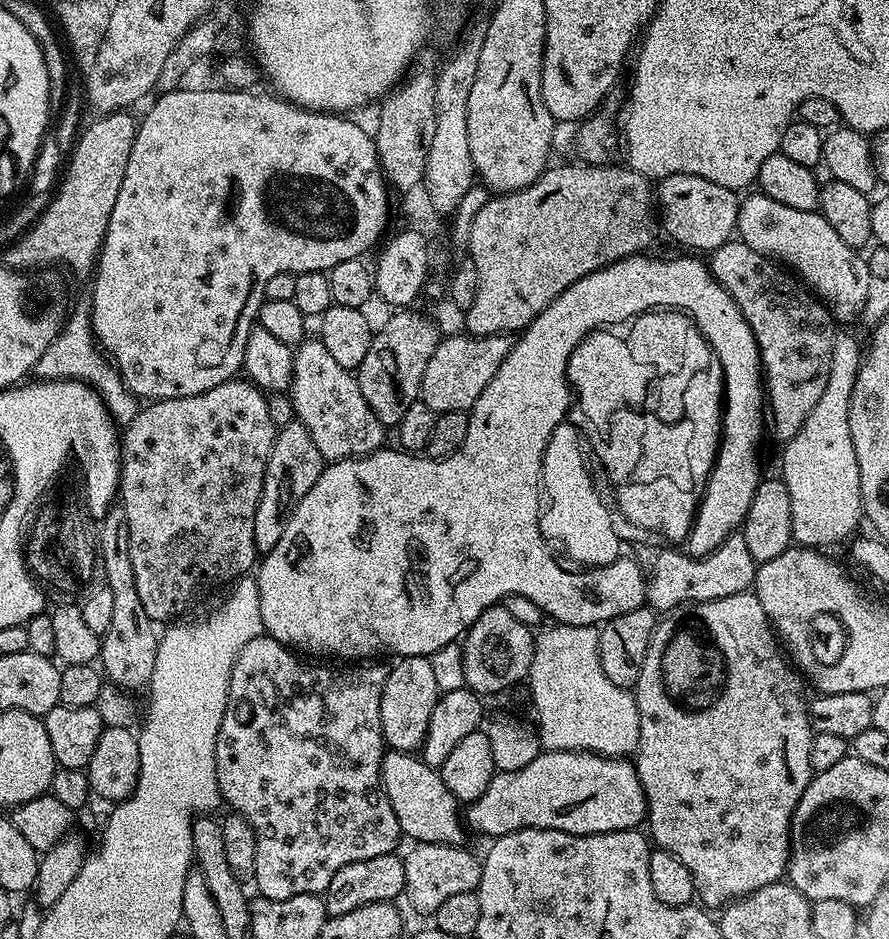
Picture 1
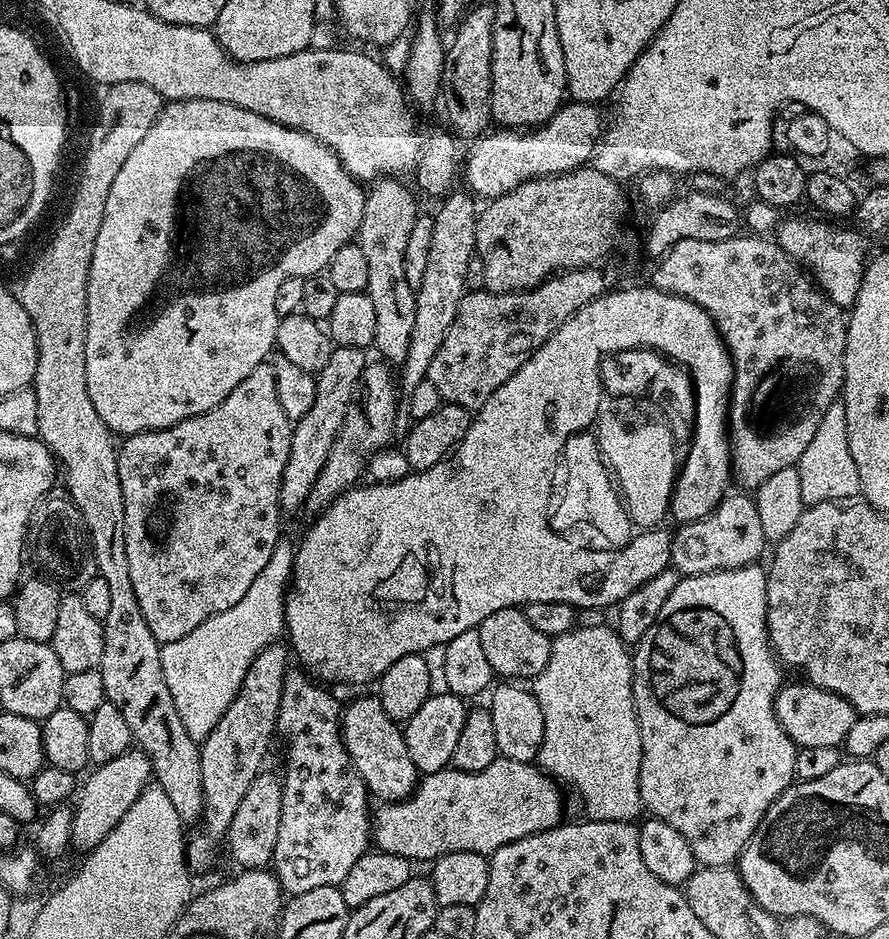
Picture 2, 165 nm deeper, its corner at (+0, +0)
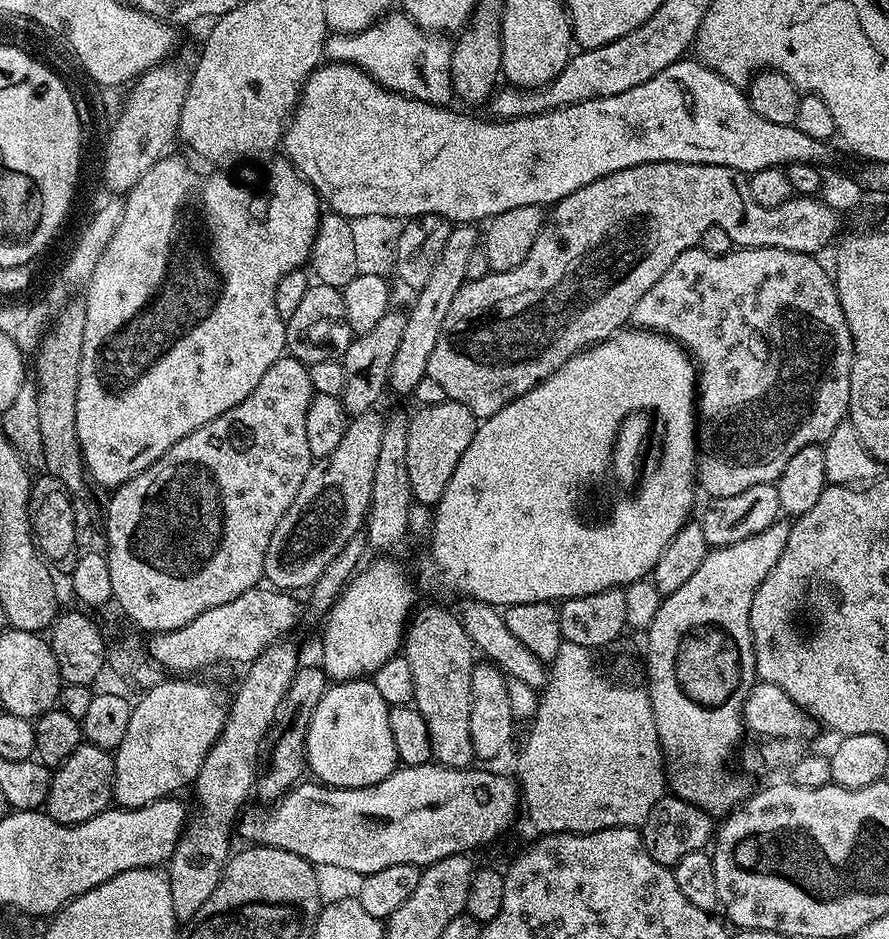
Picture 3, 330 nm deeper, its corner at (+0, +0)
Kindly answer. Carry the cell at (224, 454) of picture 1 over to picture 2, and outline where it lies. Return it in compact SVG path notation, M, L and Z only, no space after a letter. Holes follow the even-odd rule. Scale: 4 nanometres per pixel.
M262 363L247 378L242 378L214 410L206 410L206 414L198 414L194 418L186 418L169 428L153 432L139 432L127 437L118 448L118 478L122 482L122 502L124 503L124 537L126 538L126 563L130 566L130 583L134 586L134 594L138 597L138 606L142 609L142 618L146 618L146 626L150 626L150 634L161 646L170 642L178 642L178 638L186 638L194 626L202 626L206 618L214 618L214 614L222 614L222 610L230 610L230 606L242 599L242 594L250 590L254 578L262 574L262 566L266 566L274 546L281 540L280 516L280 483L282 470L286 466L286 458L290 458L290 438L293 421L286 418L286 413L278 403L278 386L274 386L274 374L267 363Z

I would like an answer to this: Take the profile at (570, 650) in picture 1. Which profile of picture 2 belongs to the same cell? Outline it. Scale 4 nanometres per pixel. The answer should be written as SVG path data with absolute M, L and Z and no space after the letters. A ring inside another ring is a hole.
M579 626L552 642L550 662L546 670L534 678L530 691L542 708L545 733L535 763L553 780L576 791L584 816L590 820L635 821L642 812L640 771L642 770L642 734L634 706L632 689L632 652L615 627Z

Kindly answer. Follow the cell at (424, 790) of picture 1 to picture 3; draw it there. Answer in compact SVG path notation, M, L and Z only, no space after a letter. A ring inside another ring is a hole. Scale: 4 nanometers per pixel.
M371 679L341 680L329 686L314 710L314 718L310 718L307 771L329 788L374 786L382 778L390 778L400 764L400 755L394 746L394 734L390 734L389 707Z

